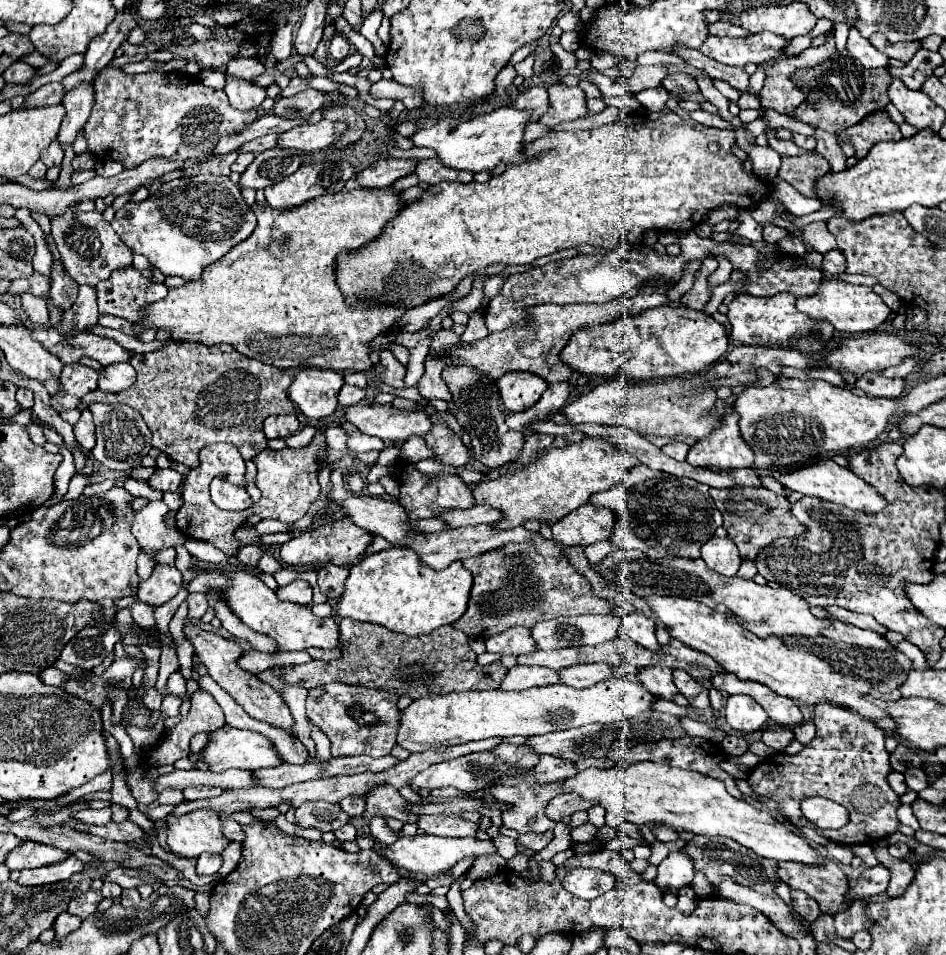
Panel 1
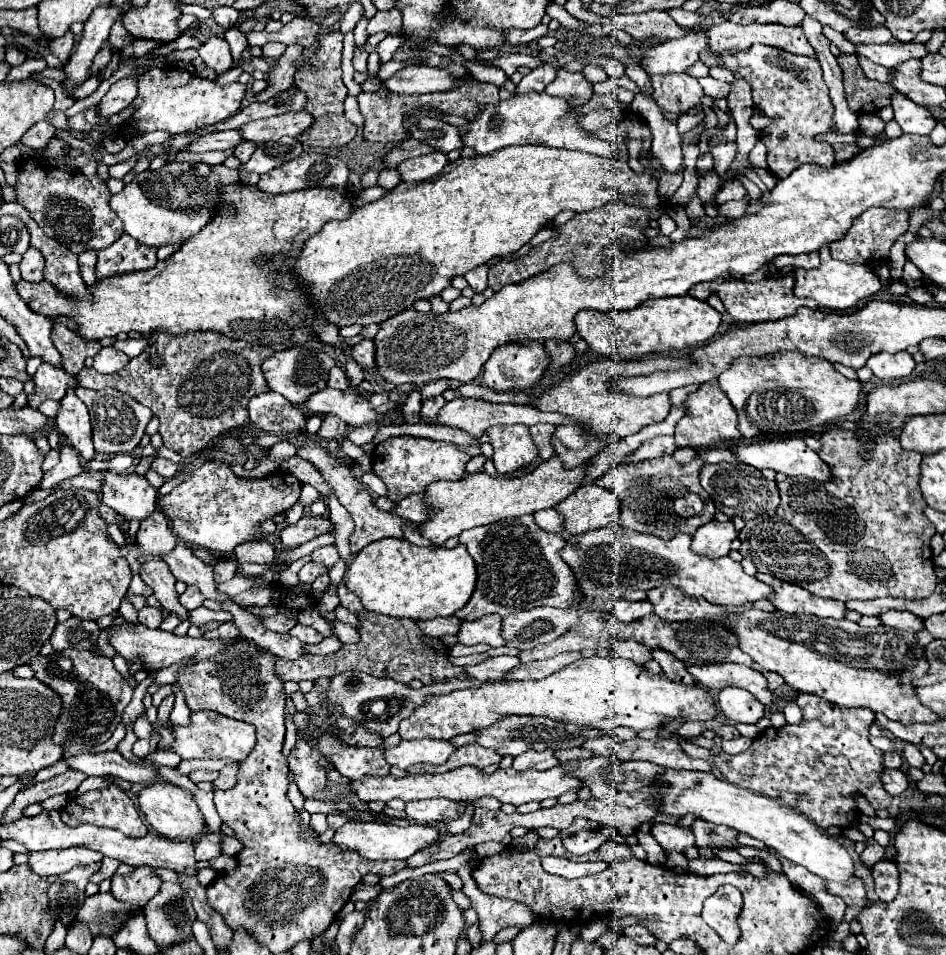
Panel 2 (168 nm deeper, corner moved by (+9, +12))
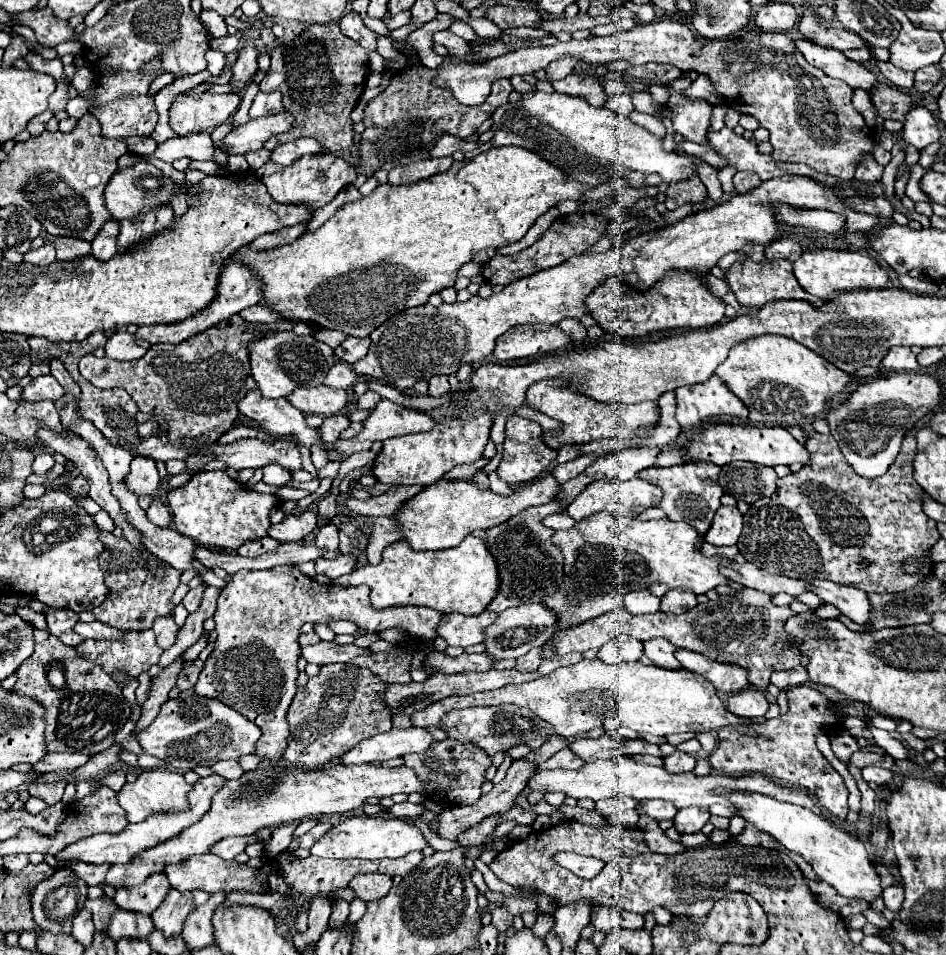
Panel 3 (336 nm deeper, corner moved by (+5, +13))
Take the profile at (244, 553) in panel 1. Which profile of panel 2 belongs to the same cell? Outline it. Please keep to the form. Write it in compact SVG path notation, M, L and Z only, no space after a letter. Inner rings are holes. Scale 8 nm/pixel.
M251 541L235 547L237 563L273 563L277 549L269 541Z

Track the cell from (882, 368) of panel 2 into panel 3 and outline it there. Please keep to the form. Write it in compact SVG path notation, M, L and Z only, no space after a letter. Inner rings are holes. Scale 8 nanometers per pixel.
M907 346L891 348L891 352L883 358L881 366L891 372L917 372L917 368L919 368L915 354Z

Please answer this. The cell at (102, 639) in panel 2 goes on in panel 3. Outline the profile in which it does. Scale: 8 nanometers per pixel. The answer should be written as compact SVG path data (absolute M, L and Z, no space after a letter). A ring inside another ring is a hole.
M151 630L129 632L123 640L117 640L117 642L85 640L75 650L81 656L99 664L107 674L111 674L113 670L123 670L131 678L149 670L153 664L159 662L163 654Z

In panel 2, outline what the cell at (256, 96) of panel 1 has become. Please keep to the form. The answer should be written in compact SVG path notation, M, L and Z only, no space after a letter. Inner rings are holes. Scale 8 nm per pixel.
M211 35L207 39L207 43L201 45L199 55L201 55L201 59L207 65L215 67L219 71L219 75L225 73L231 67L231 63L233 63L233 55L231 55L229 43L223 37L219 37L219 35Z

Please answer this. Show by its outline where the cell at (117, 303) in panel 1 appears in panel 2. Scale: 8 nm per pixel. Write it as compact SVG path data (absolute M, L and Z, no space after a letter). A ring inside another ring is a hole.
M123 233L119 241L115 241L115 245L109 245L99 253L95 275L97 279L105 279L111 275L151 269L157 263L155 253L157 253L155 247L143 245L127 237L127 233Z

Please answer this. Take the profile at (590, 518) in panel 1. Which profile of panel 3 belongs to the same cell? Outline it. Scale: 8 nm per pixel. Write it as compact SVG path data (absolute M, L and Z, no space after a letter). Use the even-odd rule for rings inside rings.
M639 478L627 482L595 480L567 506L567 514L573 520L585 520L597 512L609 512L611 516L635 516L635 504L649 508L657 504L659 496L659 488Z

